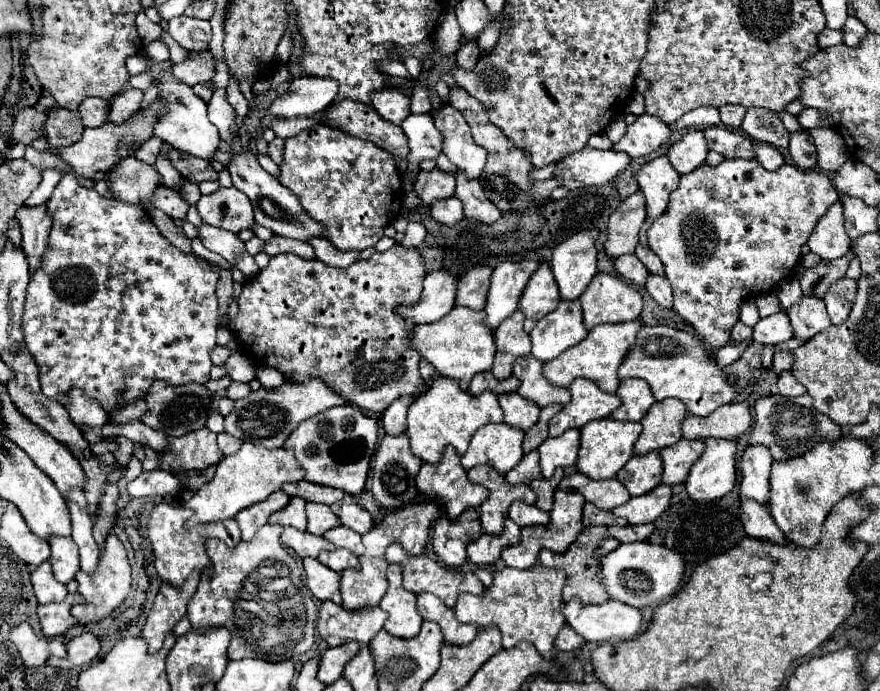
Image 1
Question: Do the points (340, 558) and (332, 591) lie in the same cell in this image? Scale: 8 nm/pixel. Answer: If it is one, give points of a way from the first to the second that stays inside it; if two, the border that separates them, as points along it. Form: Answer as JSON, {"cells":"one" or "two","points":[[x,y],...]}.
{"cells":"two","points":[[317,558],[321,563],[323,563],[323,565],[330,567],[331,569],[333,569],[333,571],[336,571],[340,574]]}

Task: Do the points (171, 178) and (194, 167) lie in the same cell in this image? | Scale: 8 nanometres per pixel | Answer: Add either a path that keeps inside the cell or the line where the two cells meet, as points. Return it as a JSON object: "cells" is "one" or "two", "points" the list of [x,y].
{"cells":"two","points":[[170,148],[166,152],[166,158],[169,159],[169,161],[173,164],[173,167],[186,179],[186,182]]}

